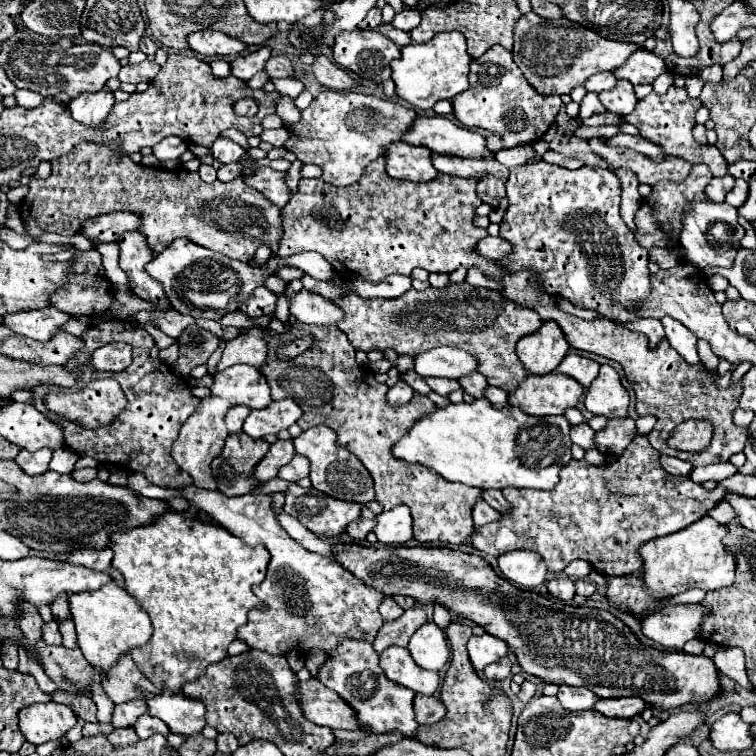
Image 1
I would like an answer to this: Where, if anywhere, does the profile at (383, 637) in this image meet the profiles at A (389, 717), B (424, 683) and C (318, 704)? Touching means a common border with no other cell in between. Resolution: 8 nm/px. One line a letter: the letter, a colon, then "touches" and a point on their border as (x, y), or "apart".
A: touches (374, 649)
B: touches (392, 645)
C: apart

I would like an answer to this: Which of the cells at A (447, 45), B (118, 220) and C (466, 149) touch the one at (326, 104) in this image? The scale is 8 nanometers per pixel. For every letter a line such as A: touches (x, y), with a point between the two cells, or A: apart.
A: touches (409, 106)
B: apart
C: touches (410, 128)

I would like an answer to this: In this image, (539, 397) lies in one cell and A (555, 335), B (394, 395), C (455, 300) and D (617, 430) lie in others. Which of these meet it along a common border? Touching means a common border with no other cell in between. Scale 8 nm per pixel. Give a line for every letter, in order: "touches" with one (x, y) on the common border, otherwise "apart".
A: touches (542, 374)
B: apart
C: touches (519, 385)
D: apart

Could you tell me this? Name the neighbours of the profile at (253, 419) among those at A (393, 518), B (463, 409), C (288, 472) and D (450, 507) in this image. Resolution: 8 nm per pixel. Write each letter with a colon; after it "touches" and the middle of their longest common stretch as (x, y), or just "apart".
A: apart
B: apart
C: apart
D: touches (295, 402)

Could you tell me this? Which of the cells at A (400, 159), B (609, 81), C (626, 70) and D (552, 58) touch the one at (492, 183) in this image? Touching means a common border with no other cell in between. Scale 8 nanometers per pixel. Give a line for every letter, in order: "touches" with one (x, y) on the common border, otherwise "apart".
A: touches (433, 164)
B: apart
C: apart
D: apart

